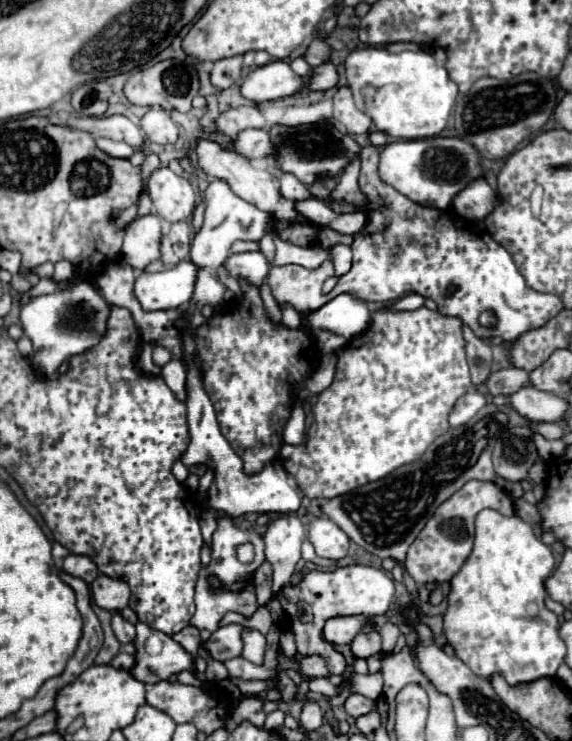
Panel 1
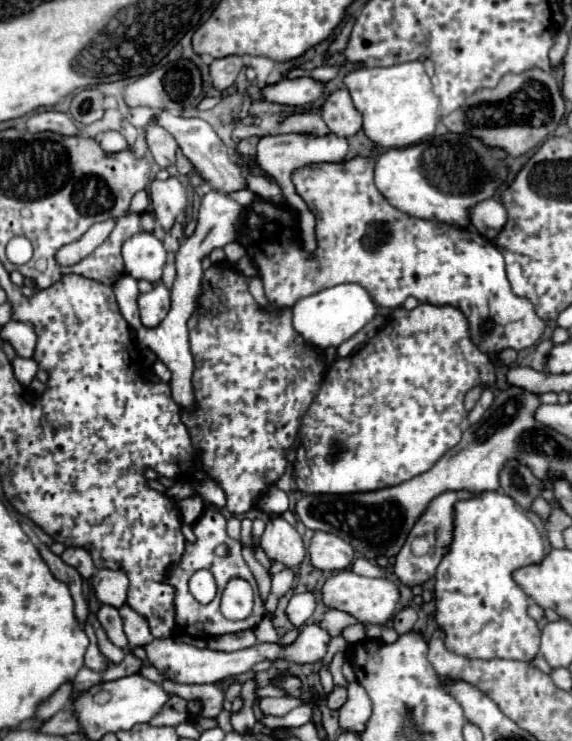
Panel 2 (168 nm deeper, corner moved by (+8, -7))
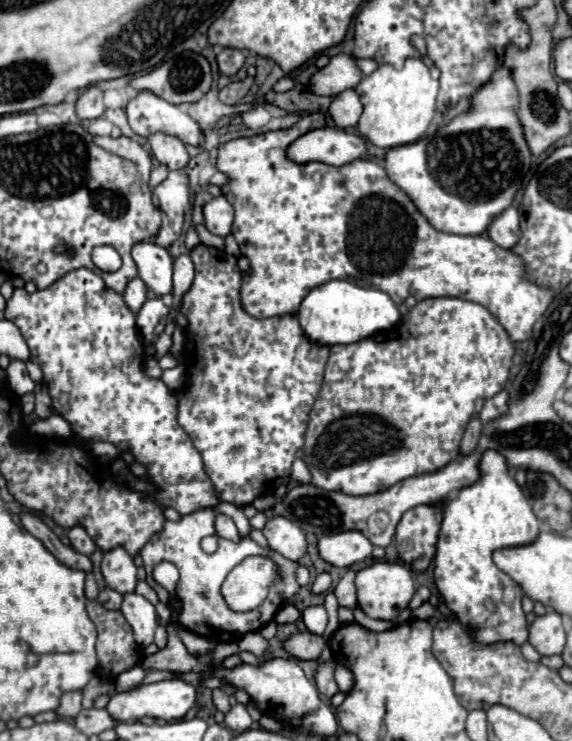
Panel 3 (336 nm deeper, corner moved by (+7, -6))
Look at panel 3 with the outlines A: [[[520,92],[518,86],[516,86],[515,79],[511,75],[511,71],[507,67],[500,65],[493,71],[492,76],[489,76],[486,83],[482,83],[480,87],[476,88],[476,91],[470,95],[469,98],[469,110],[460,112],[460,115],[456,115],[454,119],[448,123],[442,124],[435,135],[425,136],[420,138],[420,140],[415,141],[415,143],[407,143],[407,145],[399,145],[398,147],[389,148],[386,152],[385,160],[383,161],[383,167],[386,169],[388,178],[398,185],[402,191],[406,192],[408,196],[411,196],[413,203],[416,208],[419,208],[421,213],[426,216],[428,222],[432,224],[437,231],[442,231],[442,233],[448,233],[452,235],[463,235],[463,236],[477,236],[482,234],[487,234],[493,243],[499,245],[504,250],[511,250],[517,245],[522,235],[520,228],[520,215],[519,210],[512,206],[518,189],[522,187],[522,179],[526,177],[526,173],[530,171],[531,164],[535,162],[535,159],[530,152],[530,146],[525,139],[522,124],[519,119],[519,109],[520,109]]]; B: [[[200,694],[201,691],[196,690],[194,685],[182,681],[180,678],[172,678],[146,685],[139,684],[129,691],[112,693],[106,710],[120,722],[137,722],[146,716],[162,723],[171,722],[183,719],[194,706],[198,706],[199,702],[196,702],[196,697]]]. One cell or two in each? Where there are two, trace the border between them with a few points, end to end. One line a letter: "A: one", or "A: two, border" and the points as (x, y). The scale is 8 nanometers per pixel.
A: two, border (511, 206), (505, 209), (490, 224), (486, 230), (487, 233)
B: one

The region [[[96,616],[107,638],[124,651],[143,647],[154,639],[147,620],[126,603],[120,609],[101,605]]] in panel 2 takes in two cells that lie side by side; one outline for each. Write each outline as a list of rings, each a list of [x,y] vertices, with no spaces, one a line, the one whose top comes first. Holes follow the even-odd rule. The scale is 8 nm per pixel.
[[[125,603],[122,608],[118,609],[118,612],[120,612],[124,632],[129,642],[128,650],[138,648],[138,646],[143,647],[153,641],[154,636],[151,635],[149,623],[129,605]]]
[[[101,605],[96,616],[107,638],[109,638],[115,646],[118,646],[118,648],[124,651],[128,650],[129,642],[127,641],[127,635],[125,635],[122,618],[120,617],[118,609]]]

